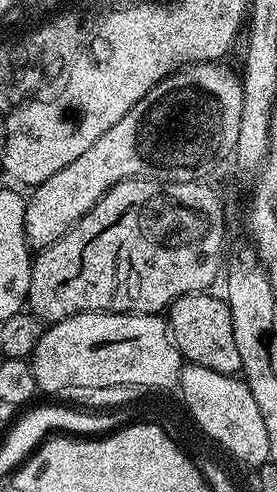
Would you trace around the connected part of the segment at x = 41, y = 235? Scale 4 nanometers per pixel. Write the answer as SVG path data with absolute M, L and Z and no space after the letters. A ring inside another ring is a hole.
M197 62L194 64L184 65L182 68L176 69L174 72L162 78L156 86L145 95L141 100L137 100L137 104L133 104L133 108L129 108L129 112L125 112L125 116L121 116L121 120L117 120L117 124L113 124L113 128L109 128L109 132L105 132L105 136L101 136L101 140L97 140L88 148L87 151L81 152L81 156L77 156L77 160L73 160L73 164L65 164L65 168L61 168L61 172L53 172L53 176L49 176L49 180L45 180L40 186L34 187L26 195L25 198L25 232L27 233L27 244L32 251L38 252L49 248L53 244L57 244L57 240L61 240L61 236L65 236L65 232L69 232L77 225L84 216L91 211L93 204L97 204L97 200L101 200L101 196L105 196L115 187L118 182L124 182L130 178L153 178L156 182L197 182L204 177L207 166L211 166L215 162L215 157L219 154L219 149L224 146L227 152L234 151L237 144L237 132L241 128L241 100L243 99L243 83L238 77L235 78L229 71L223 67L223 64L214 62Z

